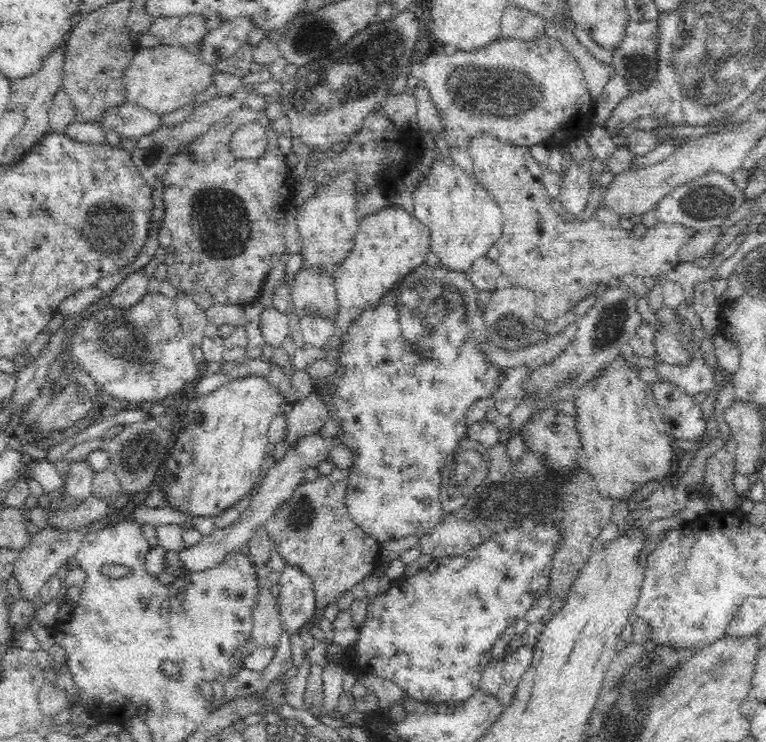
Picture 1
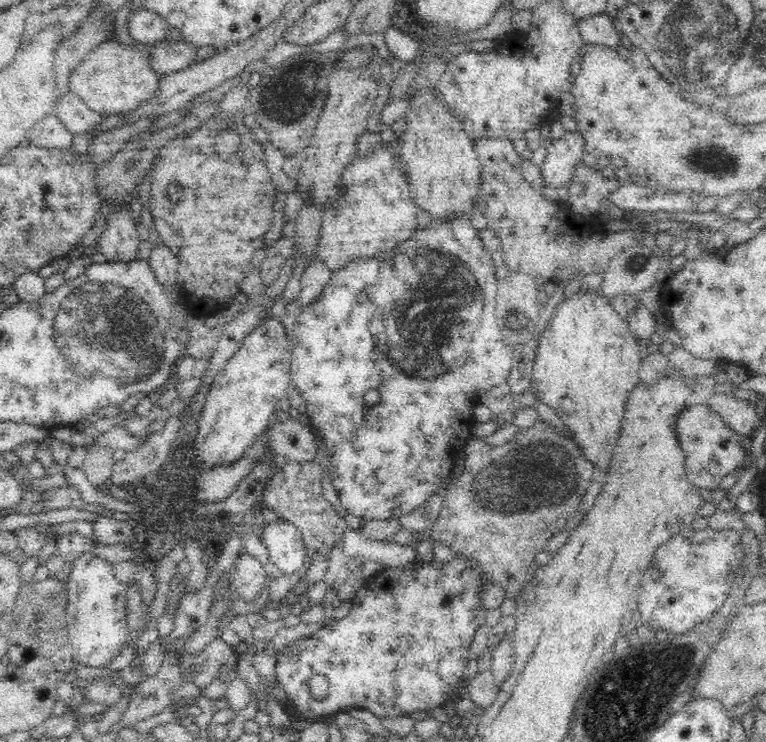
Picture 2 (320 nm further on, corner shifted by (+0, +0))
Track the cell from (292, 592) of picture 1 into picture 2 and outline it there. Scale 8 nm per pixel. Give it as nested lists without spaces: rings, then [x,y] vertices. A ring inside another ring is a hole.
[[[281,518],[260,529],[264,529],[262,540],[269,551],[269,563],[278,567],[278,574],[295,574],[305,566],[303,536],[294,524]]]

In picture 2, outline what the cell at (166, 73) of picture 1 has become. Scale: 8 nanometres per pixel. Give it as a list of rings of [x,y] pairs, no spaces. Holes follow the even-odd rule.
[[[120,37],[96,46],[74,68],[69,90],[95,112],[105,115],[128,114],[156,96],[160,80],[162,76],[152,69],[150,59],[141,46]]]

